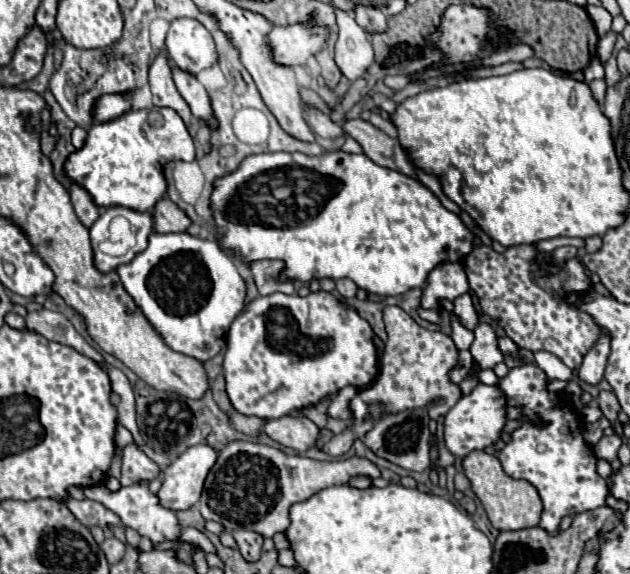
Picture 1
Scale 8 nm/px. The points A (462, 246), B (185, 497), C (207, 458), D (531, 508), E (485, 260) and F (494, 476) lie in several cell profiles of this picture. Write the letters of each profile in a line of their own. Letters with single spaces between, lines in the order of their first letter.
A
B C
D F
E

